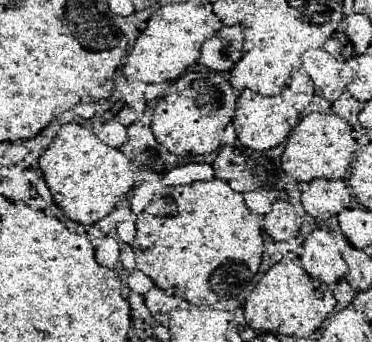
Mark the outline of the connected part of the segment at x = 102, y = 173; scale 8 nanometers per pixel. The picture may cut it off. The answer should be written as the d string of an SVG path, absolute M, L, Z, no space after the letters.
M66 123L58 131L50 147L38 157L38 167L52 191L52 199L72 221L84 225L108 215L114 203L130 191L134 181L126 155L104 145L98 135L78 123Z

